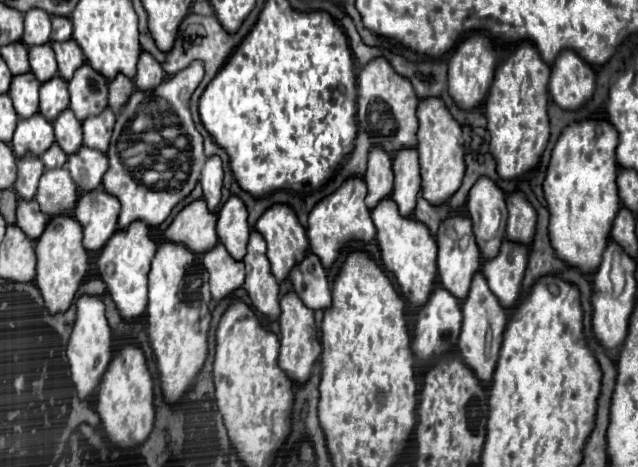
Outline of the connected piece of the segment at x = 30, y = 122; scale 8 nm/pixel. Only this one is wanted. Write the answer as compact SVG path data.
M36 114L36 116L30 116L28 120L18 120L18 126L12 138L12 150L16 156L24 156L26 152L40 156L44 150L52 146L52 142L54 142L52 122Z

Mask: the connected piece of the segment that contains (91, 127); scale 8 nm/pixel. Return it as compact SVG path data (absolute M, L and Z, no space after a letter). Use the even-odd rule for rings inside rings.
M106 108L104 112L100 112L100 116L88 116L88 120L82 122L84 144L90 146L90 148L106 152L110 136L112 136L114 120L116 118L114 118L114 112L110 108Z

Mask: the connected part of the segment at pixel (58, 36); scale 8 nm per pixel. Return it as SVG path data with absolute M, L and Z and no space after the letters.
M50 16L52 20L52 40L64 42L72 38L72 22L66 16Z

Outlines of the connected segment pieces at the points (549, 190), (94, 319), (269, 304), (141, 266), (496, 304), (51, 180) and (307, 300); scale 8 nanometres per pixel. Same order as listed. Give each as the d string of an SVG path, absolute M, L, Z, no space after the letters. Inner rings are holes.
M598 118L572 122L562 130L546 170L544 196L550 212L548 232L552 248L558 258L580 268L584 274L594 272L600 266L612 220L620 208L616 188L616 144L618 136L610 122Z
M82 294L76 300L76 320L72 326L72 334L66 346L66 356L68 356L68 364L70 364L70 372L72 372L72 382L80 394L80 398L88 398L94 394L94 390L98 388L98 382L110 362L112 356L112 330L108 326L108 320L104 316L104 304L98 296L88 296Z
M258 230L250 232L244 264L246 264L244 288L252 300L252 306L268 318L278 318L280 286L278 286L278 280L272 276L270 262L266 256L266 240Z
M132 222L128 228L118 230L104 244L98 254L98 270L100 278L106 282L112 300L116 302L122 318L134 320L146 310L146 294L148 294L148 272L150 262L156 252L156 242L150 236L150 230L144 222Z
M476 272L472 278L472 284L470 284L470 292L468 292L466 300L462 302L462 330L460 330L460 338L458 338L458 350L460 350L462 360L484 382L492 380L506 322L508 322L506 308L490 292L484 276L480 272Z
M66 168L46 170L40 178L36 200L40 210L48 216L72 214L78 200L78 188Z
M306 252L304 260L290 270L294 292L310 310L324 310L330 306L330 284L326 270L314 252Z

